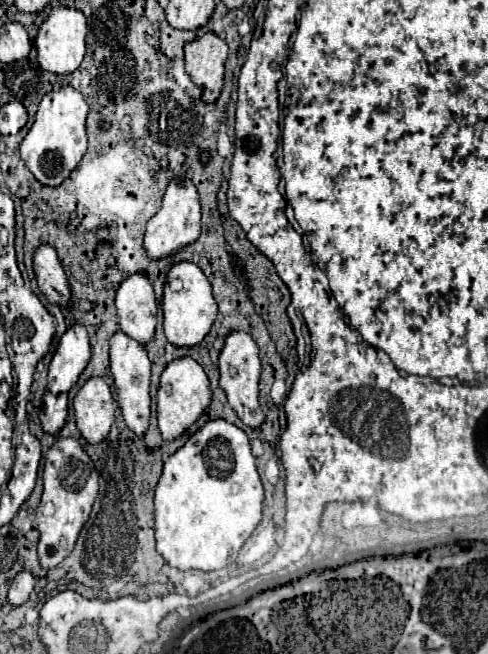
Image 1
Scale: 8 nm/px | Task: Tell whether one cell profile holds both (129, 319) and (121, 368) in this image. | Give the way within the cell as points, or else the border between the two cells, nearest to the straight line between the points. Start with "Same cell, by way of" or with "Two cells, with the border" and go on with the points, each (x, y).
Two cells, with the border (119, 331), (124, 332), (132, 340), (136, 340), (136, 342), (145, 346)

